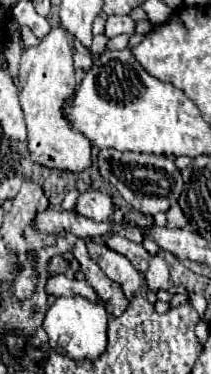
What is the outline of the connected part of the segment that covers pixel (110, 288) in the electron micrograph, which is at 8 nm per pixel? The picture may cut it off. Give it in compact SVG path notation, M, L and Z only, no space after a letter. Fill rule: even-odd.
M77 239L75 245L73 245L73 253L75 253L75 259L81 263L81 271L85 273L85 281L93 287L93 291L99 295L103 307L107 309L107 313L111 313L113 317L119 317L127 305L129 305L129 299L125 297L123 289L119 283L111 281L95 261L91 261L89 253L87 253L87 247L85 247L85 241L83 239Z

